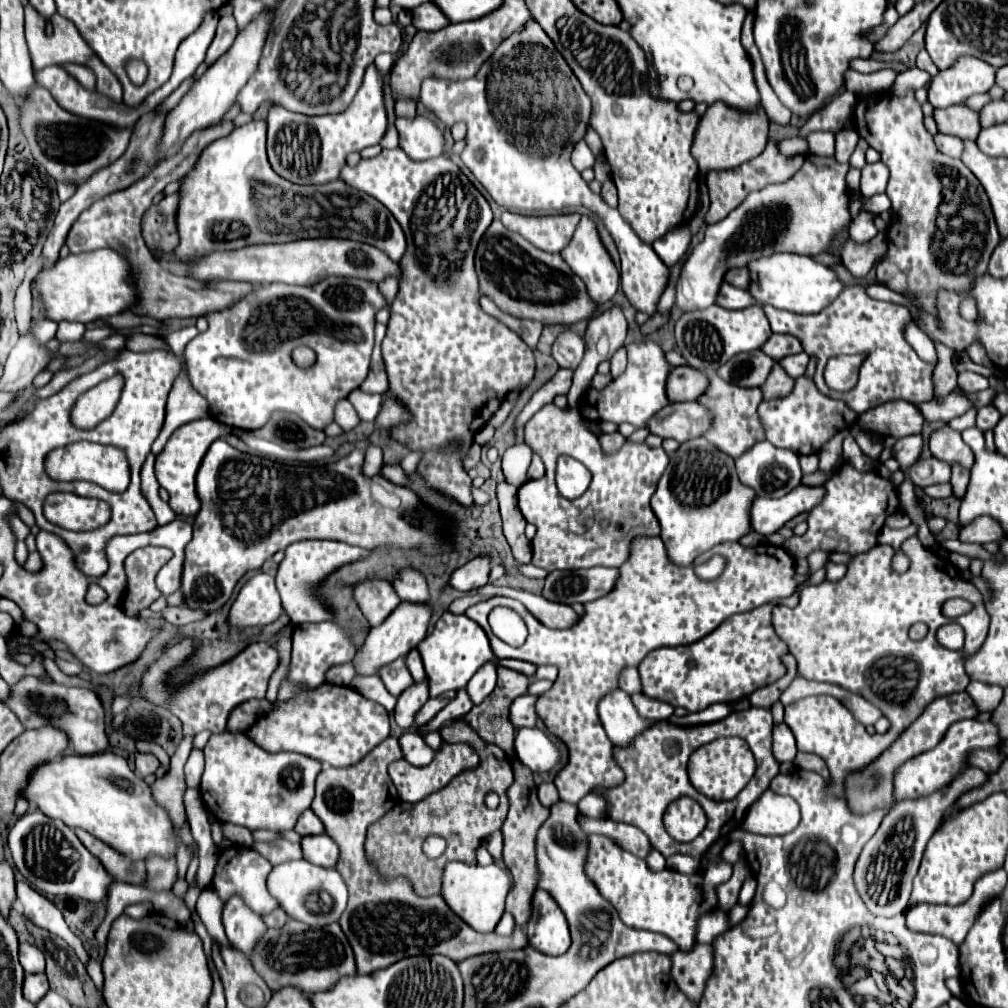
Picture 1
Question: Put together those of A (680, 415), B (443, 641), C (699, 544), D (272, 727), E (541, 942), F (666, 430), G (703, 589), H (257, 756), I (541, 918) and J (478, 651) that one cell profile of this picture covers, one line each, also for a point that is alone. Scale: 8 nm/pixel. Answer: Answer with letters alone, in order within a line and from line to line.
A F
B J
C
D
E I
G
H

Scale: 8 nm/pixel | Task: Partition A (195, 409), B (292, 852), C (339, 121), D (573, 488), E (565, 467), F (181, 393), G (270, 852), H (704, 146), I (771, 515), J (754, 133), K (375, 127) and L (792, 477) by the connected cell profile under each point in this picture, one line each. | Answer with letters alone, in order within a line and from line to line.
A F
B G
C K
D E
H J
I
L

